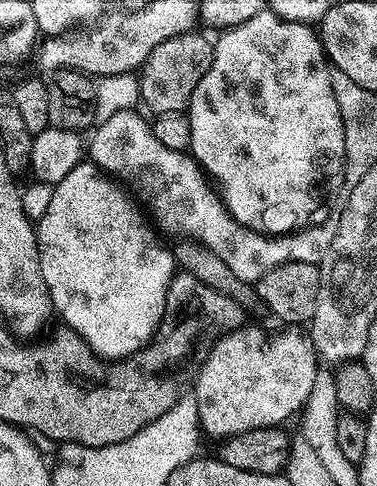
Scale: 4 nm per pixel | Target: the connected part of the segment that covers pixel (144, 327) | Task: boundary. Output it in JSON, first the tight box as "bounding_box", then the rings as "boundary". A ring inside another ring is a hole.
{"bounding_box":[35,160,178,358],"boundary":[[[81,160],[51,189],[49,207],[35,227],[42,280],[46,280],[53,311],[58,318],[60,314],[59,321],[63,325],[77,330],[86,339],[89,348],[101,358],[127,358],[146,346],[156,333],[157,326],[153,322],[144,322],[144,318],[148,318],[152,302],[164,302],[168,294],[168,284],[178,266],[173,251],[156,239],[157,231],[138,209],[137,203],[95,162]]]}

